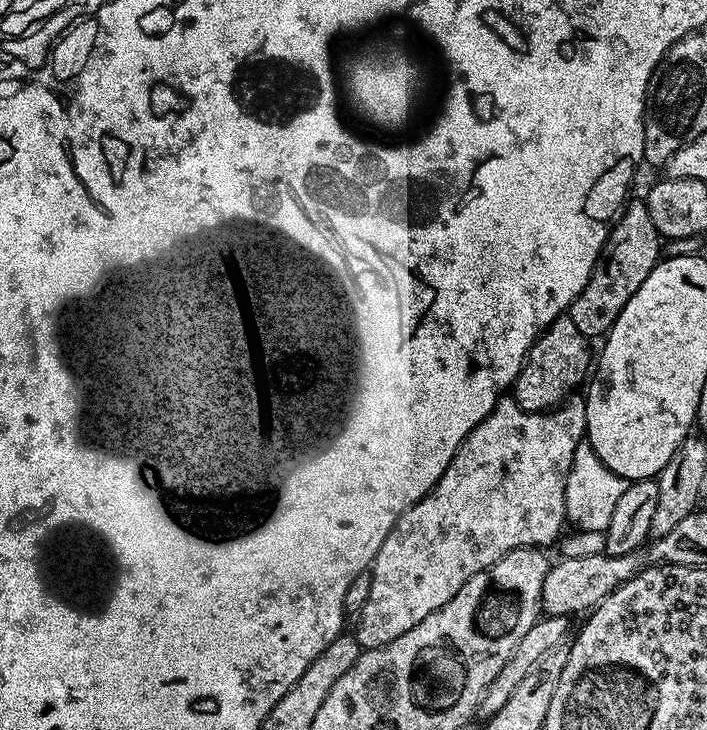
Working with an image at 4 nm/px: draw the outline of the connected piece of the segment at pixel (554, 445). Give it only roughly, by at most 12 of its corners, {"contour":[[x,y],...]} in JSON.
{"contour":[[580,394],[470,430],[370,569],[361,649],[566,528]]}

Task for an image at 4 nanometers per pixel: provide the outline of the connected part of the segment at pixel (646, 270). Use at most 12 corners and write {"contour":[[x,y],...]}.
{"contour":[[646,204],[616,217],[592,277],[566,313],[608,335],[662,259]]}

